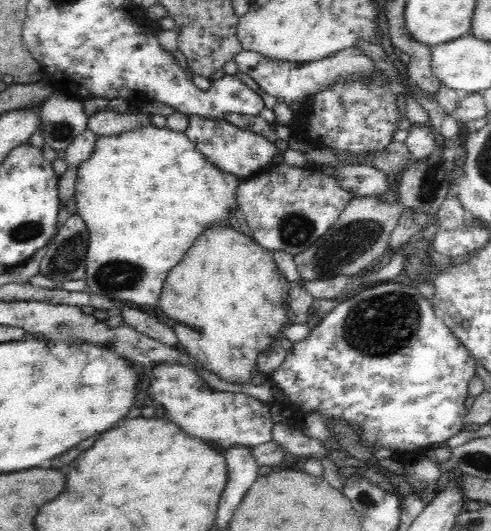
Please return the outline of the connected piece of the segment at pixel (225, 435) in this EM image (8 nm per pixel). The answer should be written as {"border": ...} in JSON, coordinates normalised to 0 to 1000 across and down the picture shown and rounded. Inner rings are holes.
{"border":[[[352,680],[328,685],[308,704],[308,746],[320,753],[340,783],[389,825],[409,825],[450,844],[515,844],[546,834],[558,795],[548,763],[499,740],[454,742],[446,733],[428,731],[399,702],[397,693]]]}

